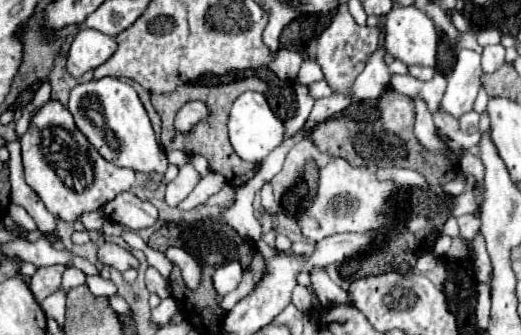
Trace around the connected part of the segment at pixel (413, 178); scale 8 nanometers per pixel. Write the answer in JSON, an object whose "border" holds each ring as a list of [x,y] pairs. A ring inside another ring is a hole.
{"border":[[[379,168],[377,170],[378,179],[386,180],[392,179],[402,183],[404,187],[420,187],[420,189],[428,189],[428,183],[426,179],[418,173],[418,171],[412,171],[412,169],[404,168]]]}

